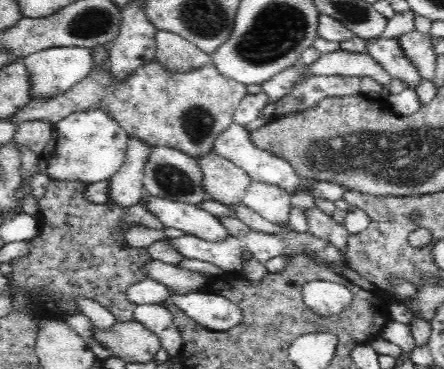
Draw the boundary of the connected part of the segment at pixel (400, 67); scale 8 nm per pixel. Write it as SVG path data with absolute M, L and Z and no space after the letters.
M376 37L367 41L367 53L384 67L392 78L406 82L406 88L416 91L421 76L413 62L402 52L396 39Z

